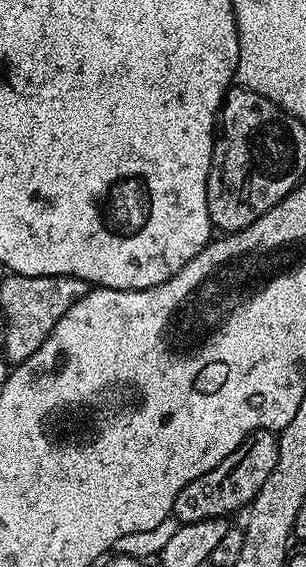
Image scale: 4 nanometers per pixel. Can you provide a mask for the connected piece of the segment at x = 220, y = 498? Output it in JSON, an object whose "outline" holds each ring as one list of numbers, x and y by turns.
{"outline":[[256,430,253,434,243,439,237,445,235,452,227,456,227,460,219,460,211,472,191,480,179,496,175,496,172,517,178,523,198,522,204,518,224,518,228,519,229,514,236,510,244,511,253,497,263,488,267,476,271,476,271,471,275,468,275,460,279,460,279,444,277,434,272,430]]}

